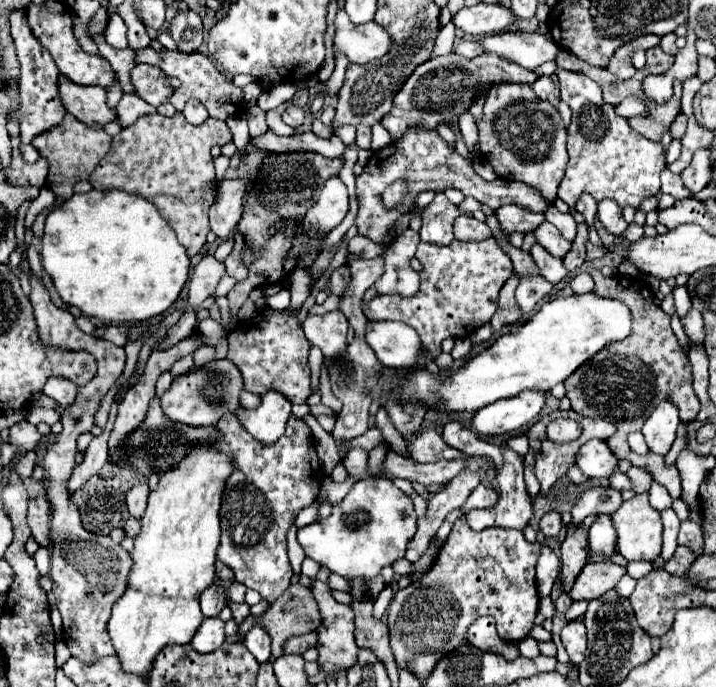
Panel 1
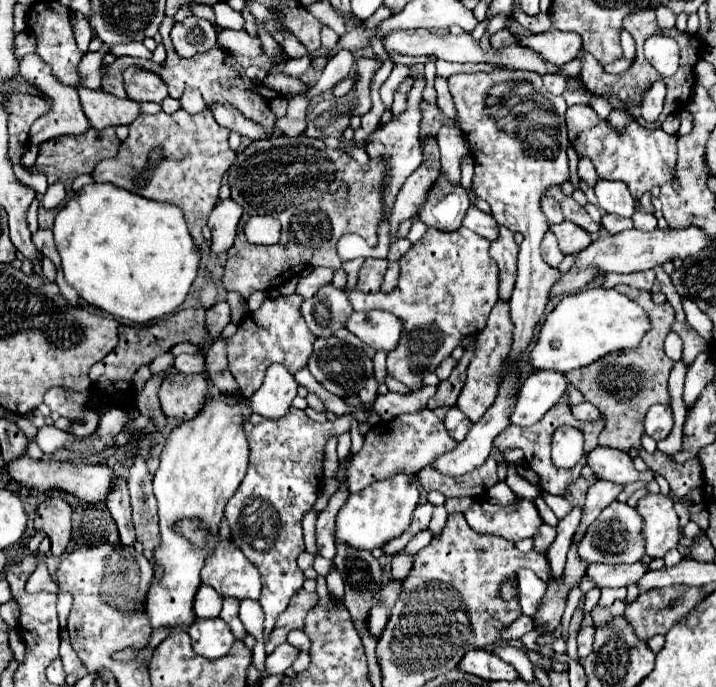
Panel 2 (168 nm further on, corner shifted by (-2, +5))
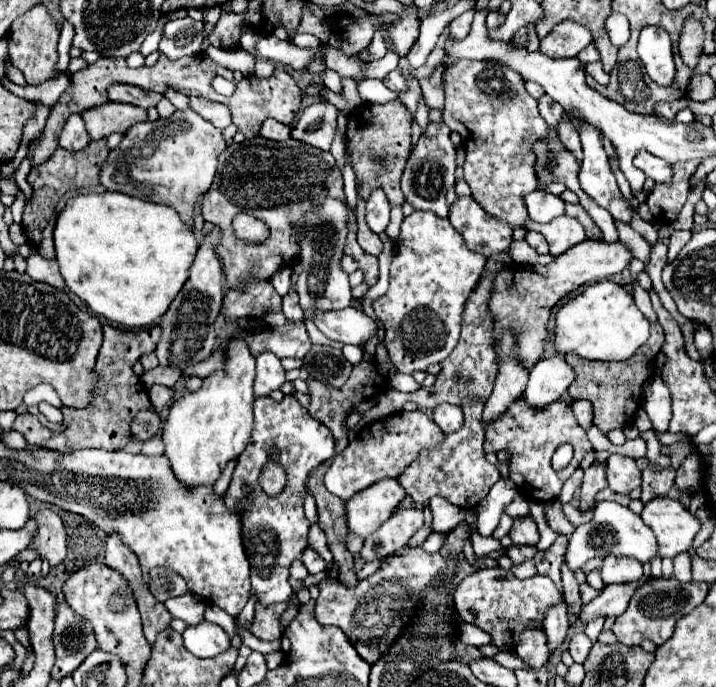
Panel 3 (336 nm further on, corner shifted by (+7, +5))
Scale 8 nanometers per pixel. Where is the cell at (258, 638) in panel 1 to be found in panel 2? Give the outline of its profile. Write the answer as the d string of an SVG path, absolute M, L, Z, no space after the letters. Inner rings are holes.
M291 407L281 419L267 419L257 413L245 423L245 433L251 445L249 469L235 495L225 507L231 527L231 539L239 545L243 555L259 569L263 589L259 603L265 611L265 639L289 599L301 589L305 577L297 567L297 557L305 551L303 543L303 515L311 511L317 491L321 487L325 445L331 435L349 431L353 417L341 415L335 421L315 423L305 411Z

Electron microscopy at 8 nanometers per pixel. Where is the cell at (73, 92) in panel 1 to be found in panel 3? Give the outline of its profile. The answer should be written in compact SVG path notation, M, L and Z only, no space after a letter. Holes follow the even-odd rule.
M108 101L106 105L86 109L86 113L82 113L82 119L86 123L90 137L102 139L102 137L108 137L114 131L124 135L130 125L146 119L146 111L142 107Z

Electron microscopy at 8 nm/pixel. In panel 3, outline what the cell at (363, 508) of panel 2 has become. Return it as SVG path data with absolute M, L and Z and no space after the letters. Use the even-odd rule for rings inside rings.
M396 479L378 481L362 493L356 493L346 501L346 527L352 535L362 539L370 537L398 507L406 497L406 491Z

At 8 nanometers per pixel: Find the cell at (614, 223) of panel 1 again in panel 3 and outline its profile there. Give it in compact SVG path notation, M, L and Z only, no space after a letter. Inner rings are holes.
M592 125L580 129L584 161L580 167L580 187L604 209L612 213L614 219L630 223L632 211L626 199L622 197L616 177L608 165L608 155L600 141L600 131Z

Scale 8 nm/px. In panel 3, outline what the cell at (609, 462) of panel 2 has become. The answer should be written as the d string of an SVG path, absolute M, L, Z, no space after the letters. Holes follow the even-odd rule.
M610 455L606 461L606 479L614 493L628 495L632 489L642 485L642 471L636 467L632 457Z

